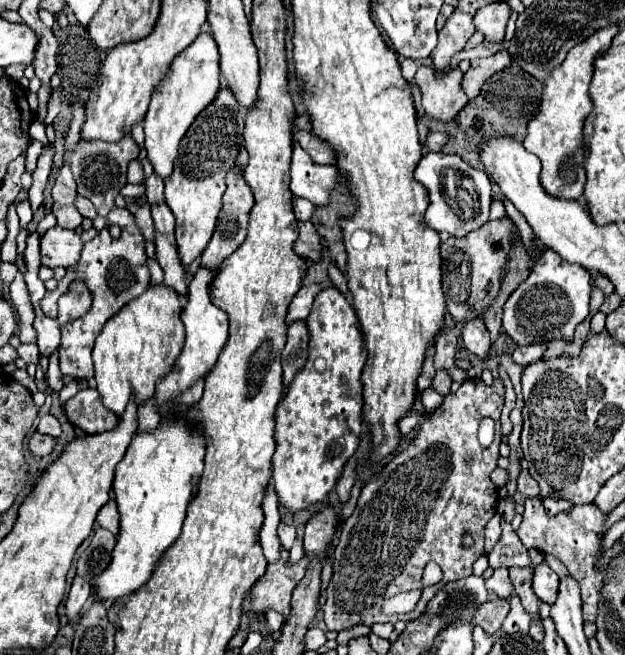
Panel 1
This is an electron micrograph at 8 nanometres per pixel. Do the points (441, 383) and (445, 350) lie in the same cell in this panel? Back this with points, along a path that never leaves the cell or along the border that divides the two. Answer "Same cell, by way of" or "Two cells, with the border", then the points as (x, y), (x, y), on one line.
Two cells, with the border (437, 370), (448, 371), (450, 377), (453, 380)

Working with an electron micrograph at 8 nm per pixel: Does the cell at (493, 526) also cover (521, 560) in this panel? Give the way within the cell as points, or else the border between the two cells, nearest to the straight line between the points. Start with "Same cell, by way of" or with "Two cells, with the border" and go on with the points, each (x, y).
Two cells, with the border (487, 554), (490, 553), (492, 547), (500, 539), (502, 534), (501, 518), (503, 516)

